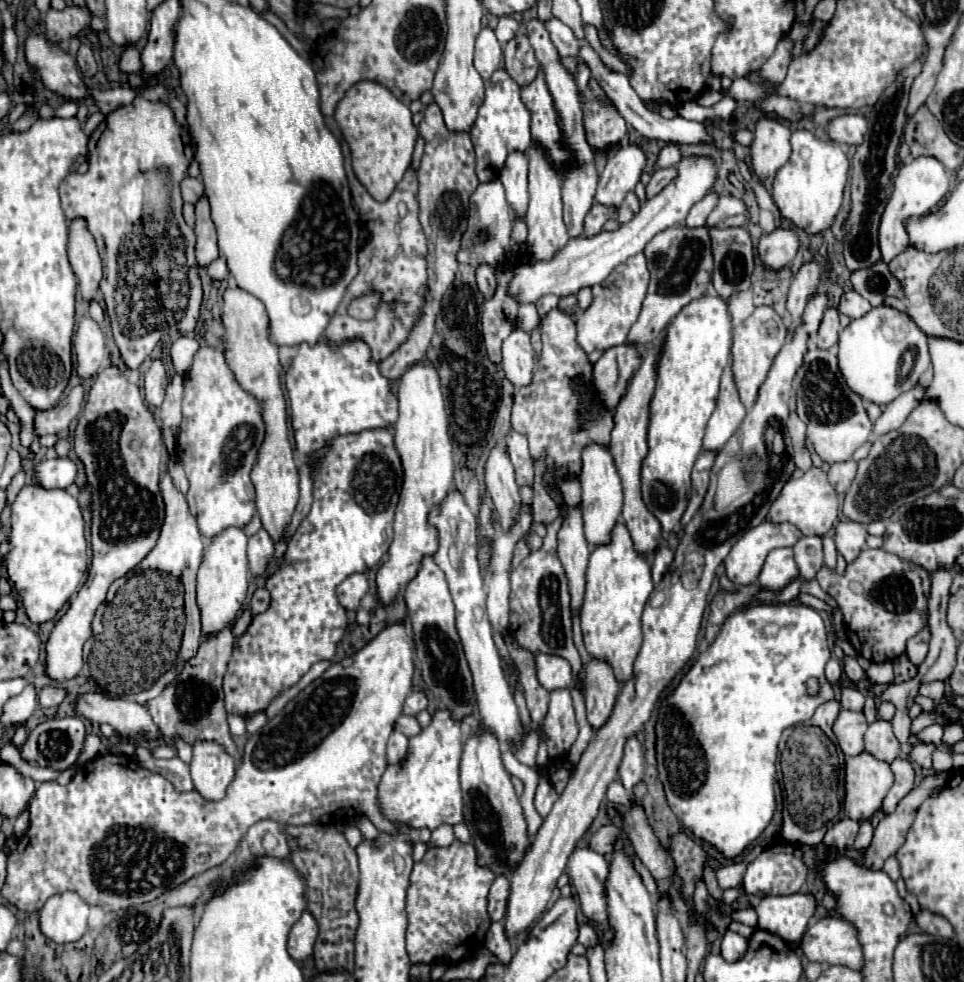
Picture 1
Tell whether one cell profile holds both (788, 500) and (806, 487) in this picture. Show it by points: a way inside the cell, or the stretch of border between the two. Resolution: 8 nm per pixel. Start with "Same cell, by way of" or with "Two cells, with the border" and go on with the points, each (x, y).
Same cell, by way of (795, 491)

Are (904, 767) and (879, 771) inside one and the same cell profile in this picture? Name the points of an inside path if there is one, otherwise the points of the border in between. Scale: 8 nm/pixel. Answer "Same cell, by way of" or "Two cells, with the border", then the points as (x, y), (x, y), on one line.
Two cells, with the border (880, 814), (884, 798), (888, 795), (895, 780), (890, 763)

